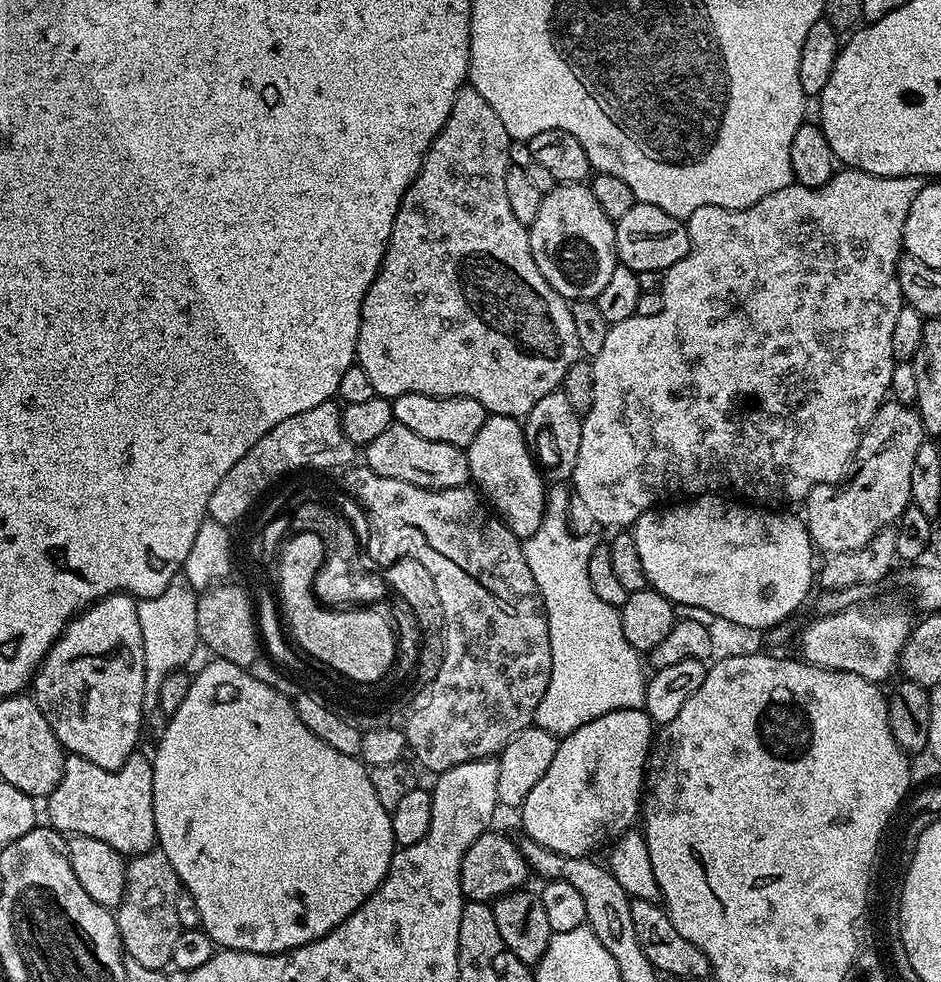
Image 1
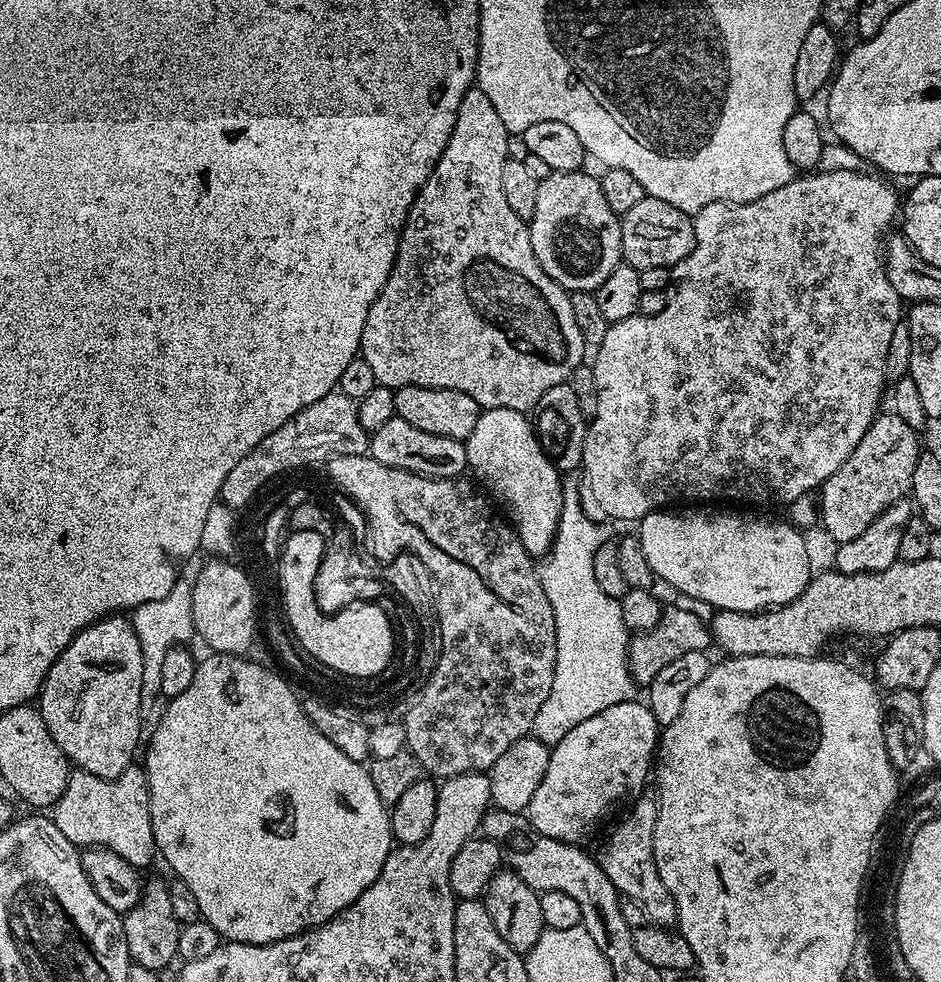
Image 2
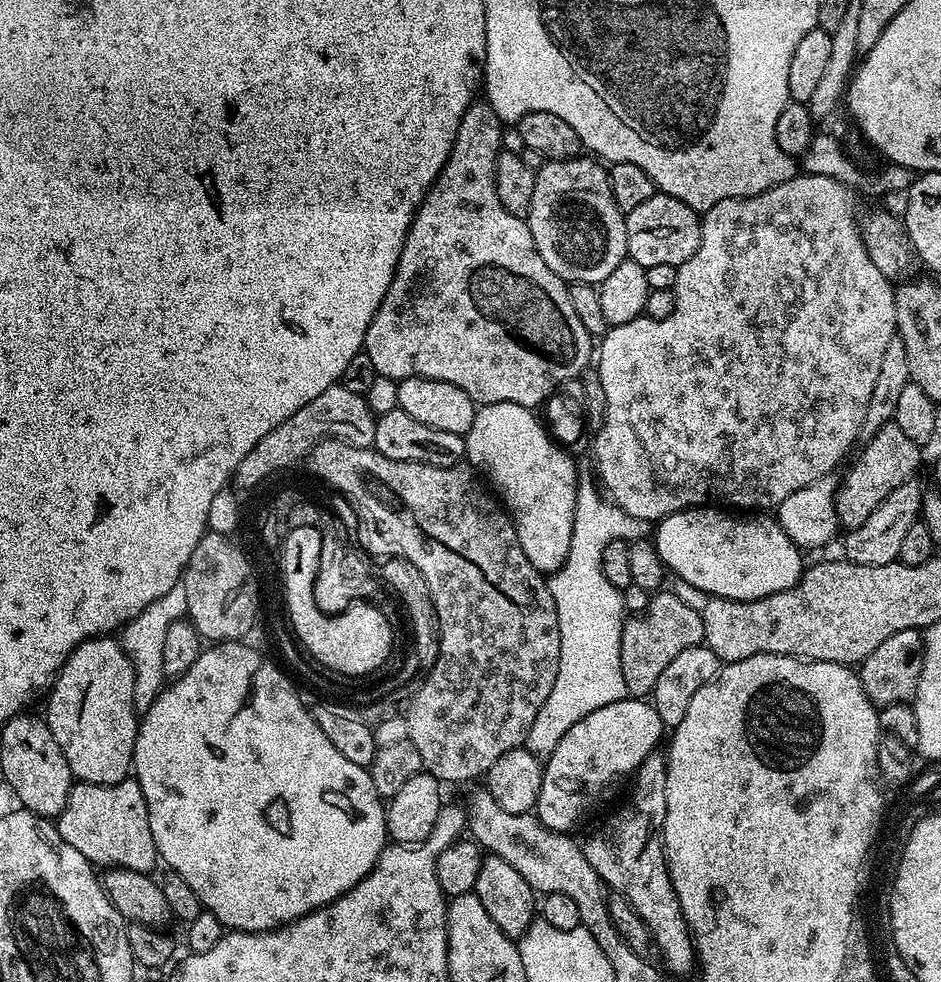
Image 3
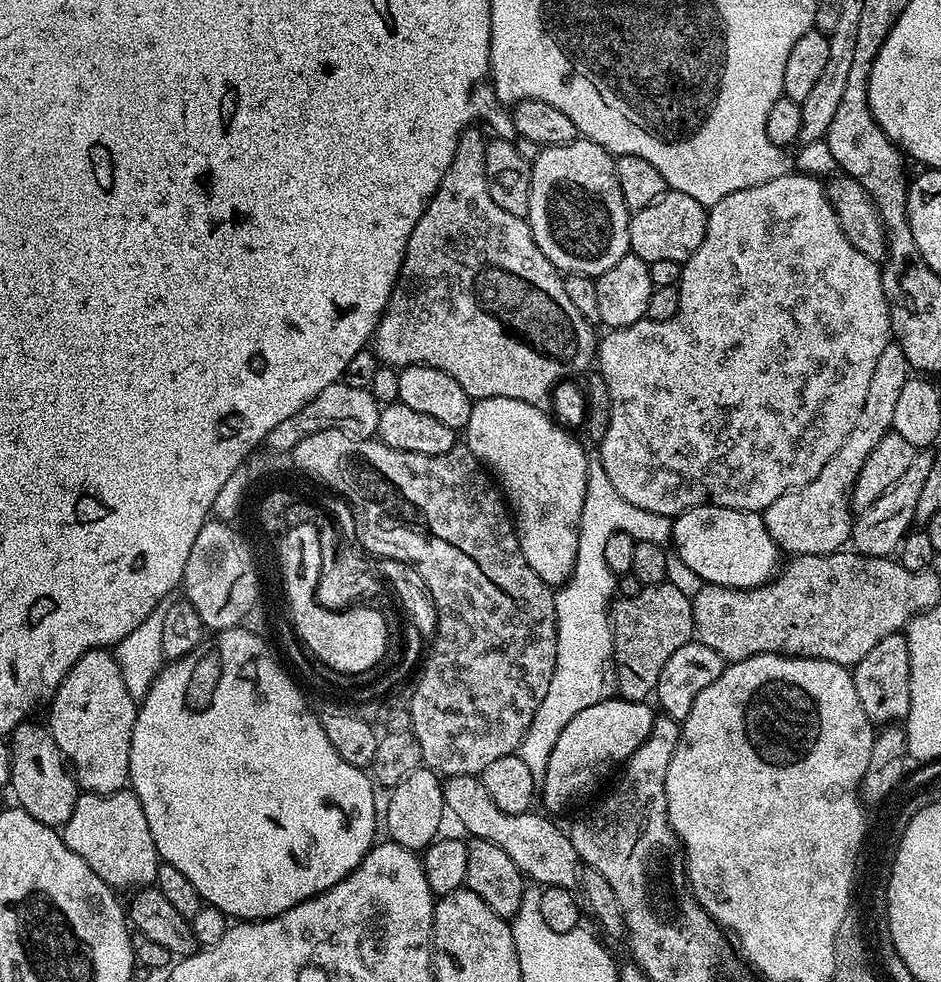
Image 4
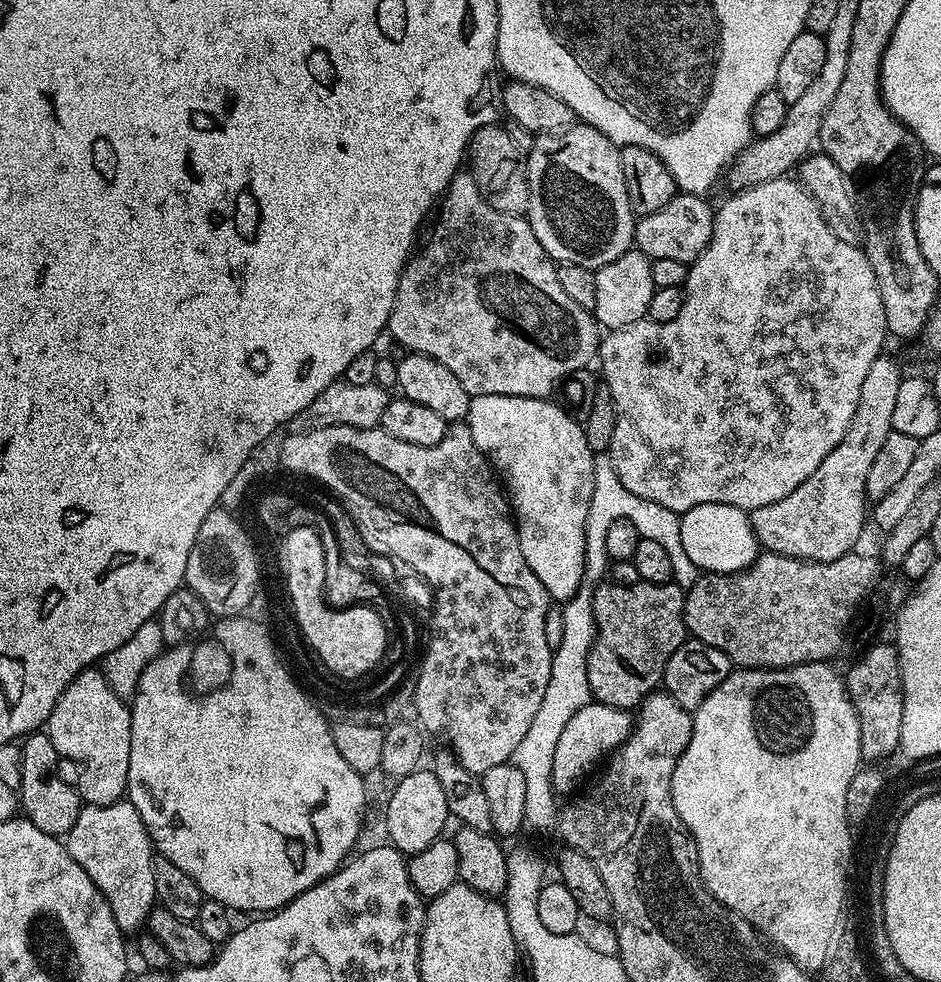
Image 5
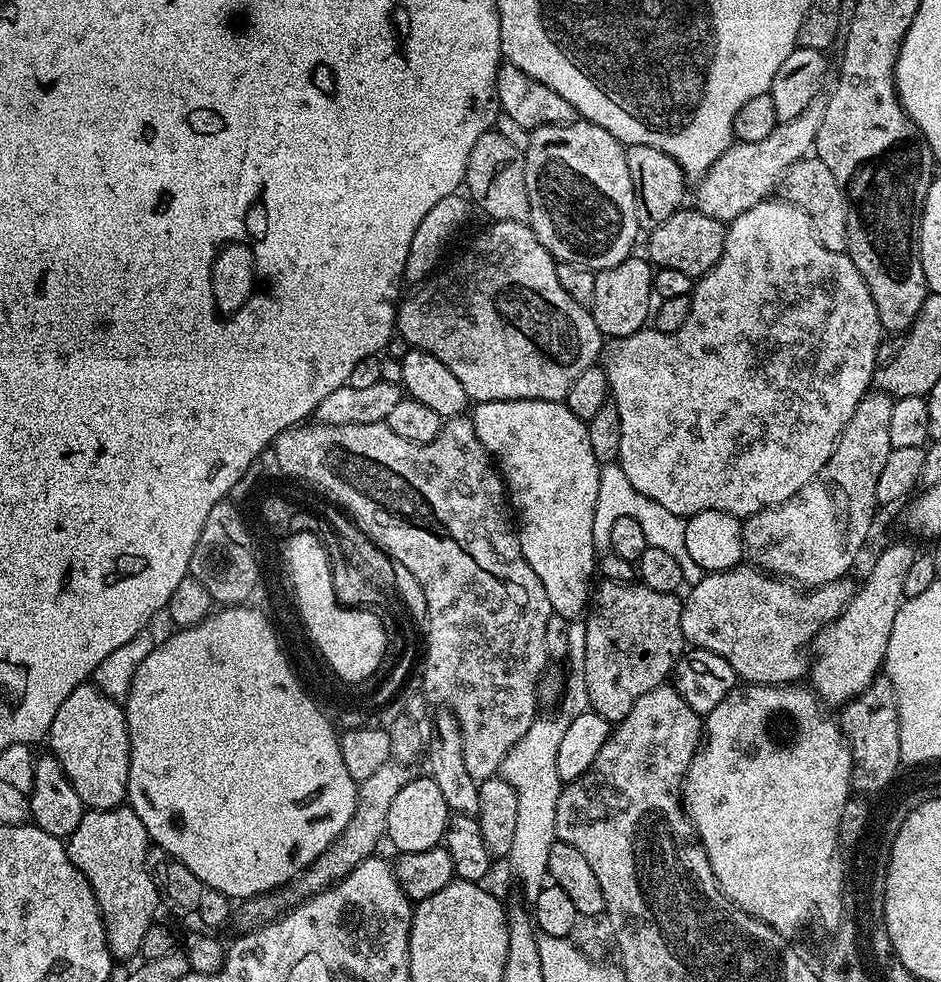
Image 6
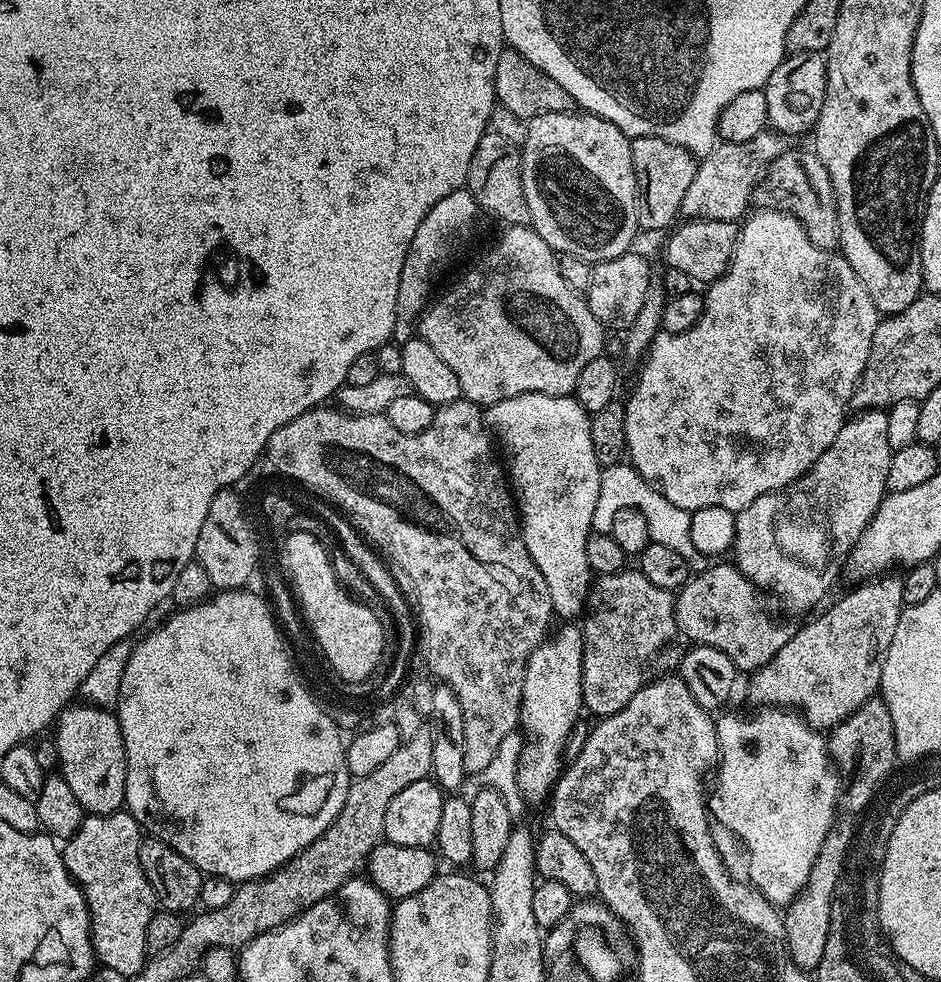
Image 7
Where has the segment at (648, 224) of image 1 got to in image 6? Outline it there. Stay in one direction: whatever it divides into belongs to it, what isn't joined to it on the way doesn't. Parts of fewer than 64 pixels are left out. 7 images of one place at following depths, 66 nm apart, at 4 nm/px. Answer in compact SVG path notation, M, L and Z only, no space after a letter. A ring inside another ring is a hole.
M681 206L674 214L670 214L670 218L666 218L666 222L647 233L647 259L656 268L682 270L682 274L702 277L718 262L724 249L725 231L725 225L721 221L699 212L694 206Z

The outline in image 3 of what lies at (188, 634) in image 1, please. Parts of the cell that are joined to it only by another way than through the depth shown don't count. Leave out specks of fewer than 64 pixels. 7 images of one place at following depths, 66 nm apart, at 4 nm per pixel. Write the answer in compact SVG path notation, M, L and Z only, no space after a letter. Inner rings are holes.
M183 582L170 586L162 598L150 602L142 610L142 614L135 616L128 624L125 624L119 633L118 639L124 645L124 653L130 658L134 666L134 706L137 713L143 714L150 710L150 706L160 697L160 693L166 684L166 677L162 670L162 646L166 642L166 630L176 620L187 617L186 586Z

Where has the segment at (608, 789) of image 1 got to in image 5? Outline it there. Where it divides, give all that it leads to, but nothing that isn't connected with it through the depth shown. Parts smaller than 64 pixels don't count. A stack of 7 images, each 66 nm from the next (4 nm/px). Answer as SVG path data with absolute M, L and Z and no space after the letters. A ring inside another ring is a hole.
M595 702L582 706L582 710L578 710L578 714L574 714L570 722L566 722L566 727L558 738L558 746L554 746L552 785L556 793L564 798L571 797L577 791L575 788L592 771L597 771L596 763L600 759L603 761L626 742L626 738L632 734L633 723L633 717L619 708L607 708L605 704Z

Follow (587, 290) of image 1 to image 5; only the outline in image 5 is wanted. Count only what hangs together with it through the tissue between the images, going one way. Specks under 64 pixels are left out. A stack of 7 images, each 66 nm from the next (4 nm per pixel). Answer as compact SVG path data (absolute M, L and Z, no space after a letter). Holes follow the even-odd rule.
M577 123L576 127L566 130L566 134L539 137L533 143L532 149L527 152L526 159L528 162L528 181L530 182L530 206L528 207L526 219L528 225L534 230L534 238L538 238L538 242L542 242L546 254L551 256L557 265L573 264L574 266L582 266L583 268L595 270L606 266L610 262L614 262L614 258L618 258L623 252L627 252L633 247L637 217L632 215L630 198L626 190L626 178L622 178L620 148L612 144L610 138L606 138L606 134L594 130L588 124Z

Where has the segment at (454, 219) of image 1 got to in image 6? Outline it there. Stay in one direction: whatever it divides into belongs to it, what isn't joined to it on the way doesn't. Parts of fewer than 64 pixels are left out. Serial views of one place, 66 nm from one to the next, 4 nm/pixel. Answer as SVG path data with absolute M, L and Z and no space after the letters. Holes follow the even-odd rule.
M497 220L472 244L472 249L465 256L460 256L449 268L441 267L439 271L423 281L412 293L405 295L401 299L396 309L396 327L398 336L405 340L405 345L413 348L420 348L423 352L434 354L438 362L443 362L446 367L453 372L454 378L462 382L462 390L466 390L469 401L472 402L494 402L495 400L559 400L563 401L567 397L570 386L574 386L578 374L582 374L586 369L593 367L600 356L600 343L602 337L598 326L594 322L591 311L585 305L574 302L566 290L562 290L558 282L556 273L556 261L538 242L534 234L532 225L519 220L510 222L509 220Z

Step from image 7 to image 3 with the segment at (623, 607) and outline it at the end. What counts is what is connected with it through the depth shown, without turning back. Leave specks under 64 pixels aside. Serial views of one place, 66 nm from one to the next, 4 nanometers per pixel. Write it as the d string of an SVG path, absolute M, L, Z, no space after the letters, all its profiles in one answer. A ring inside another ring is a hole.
M657 591L642 612L629 615L624 622L620 647L622 678L626 678L628 691L636 698L651 697L662 670L666 670L682 650L699 648L704 644L700 609L691 608L687 599L675 591L664 591Z

